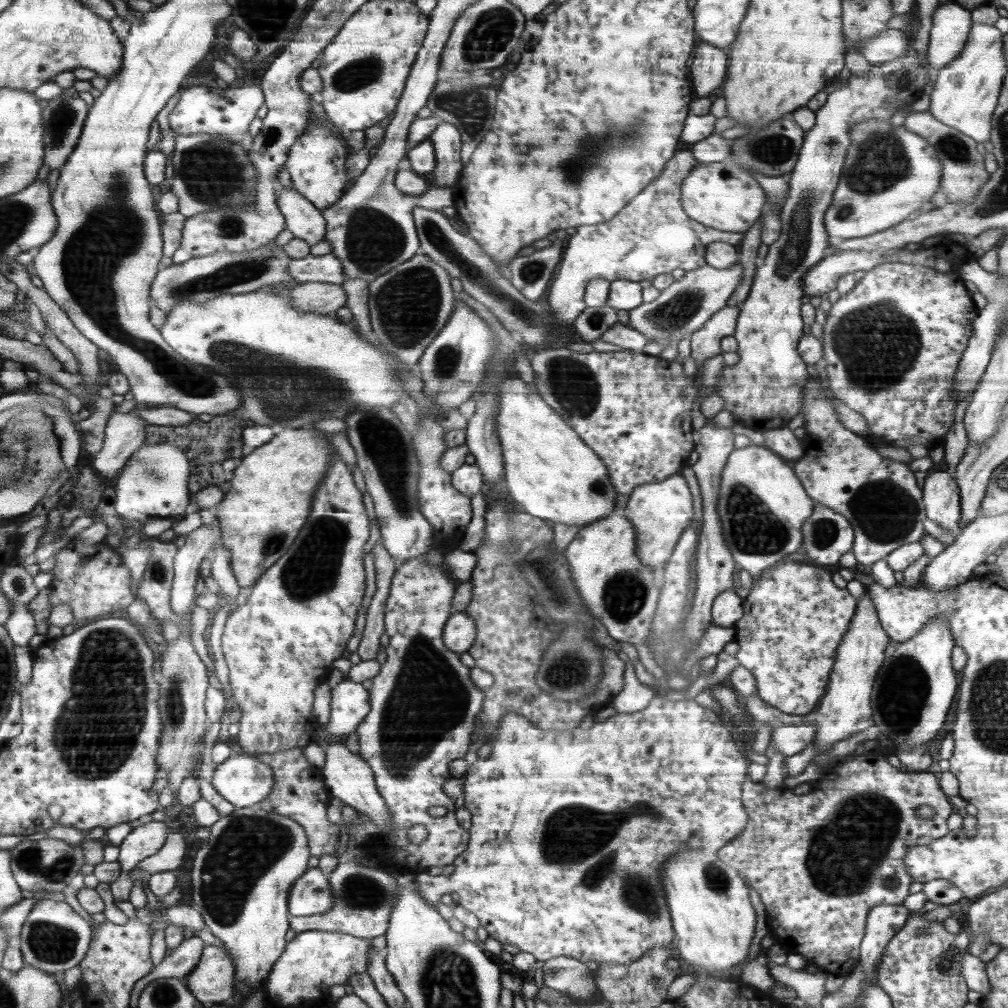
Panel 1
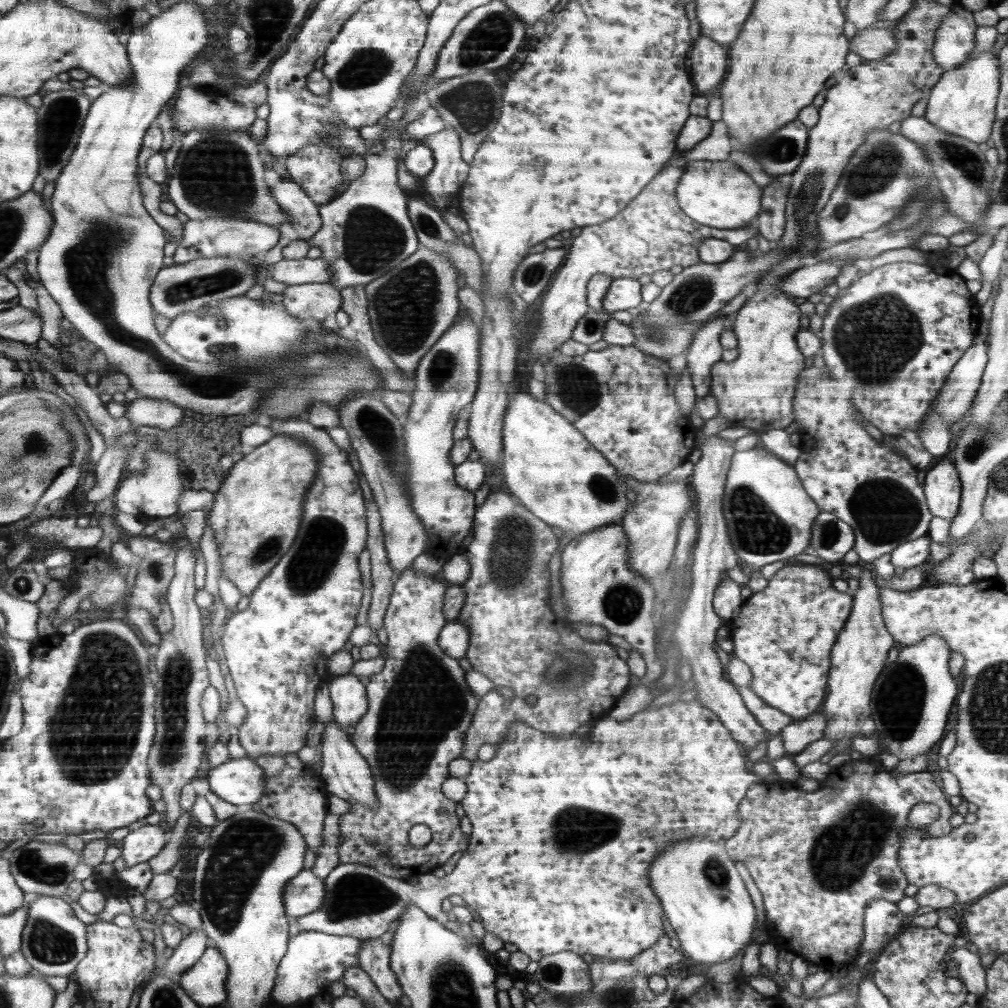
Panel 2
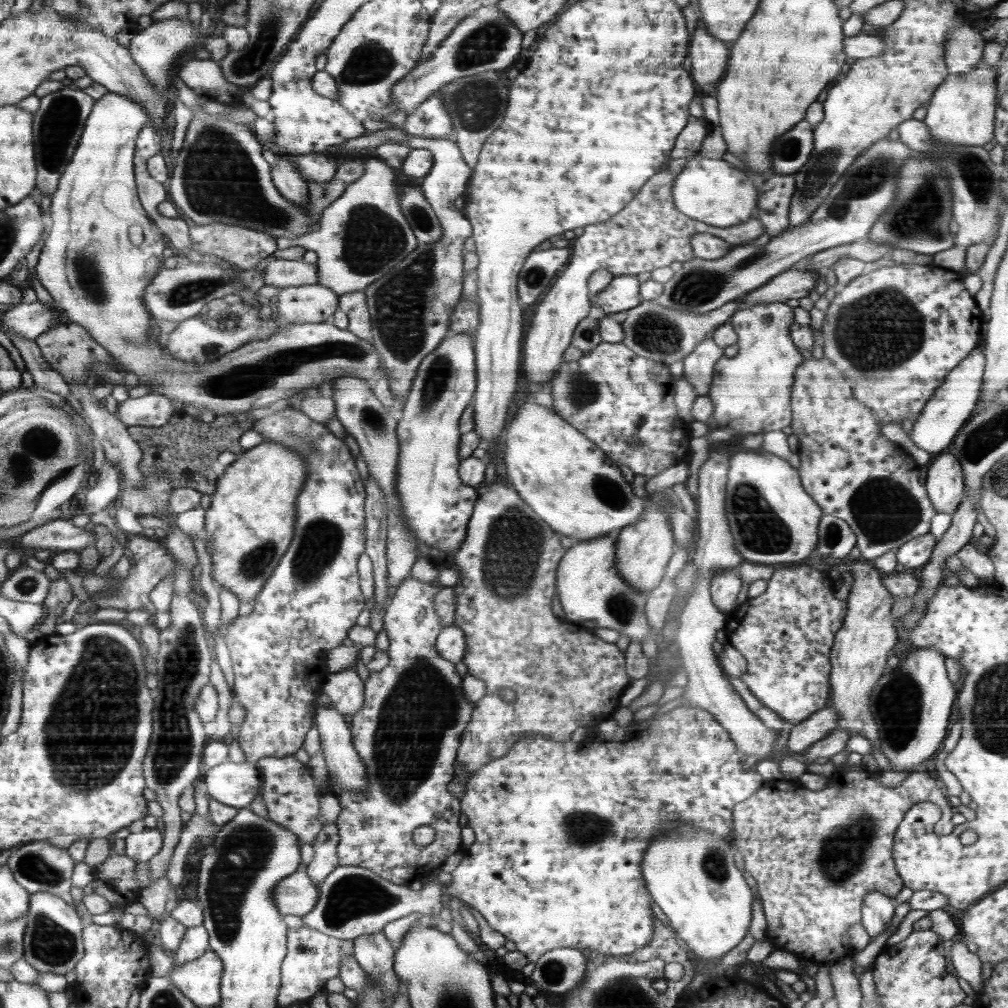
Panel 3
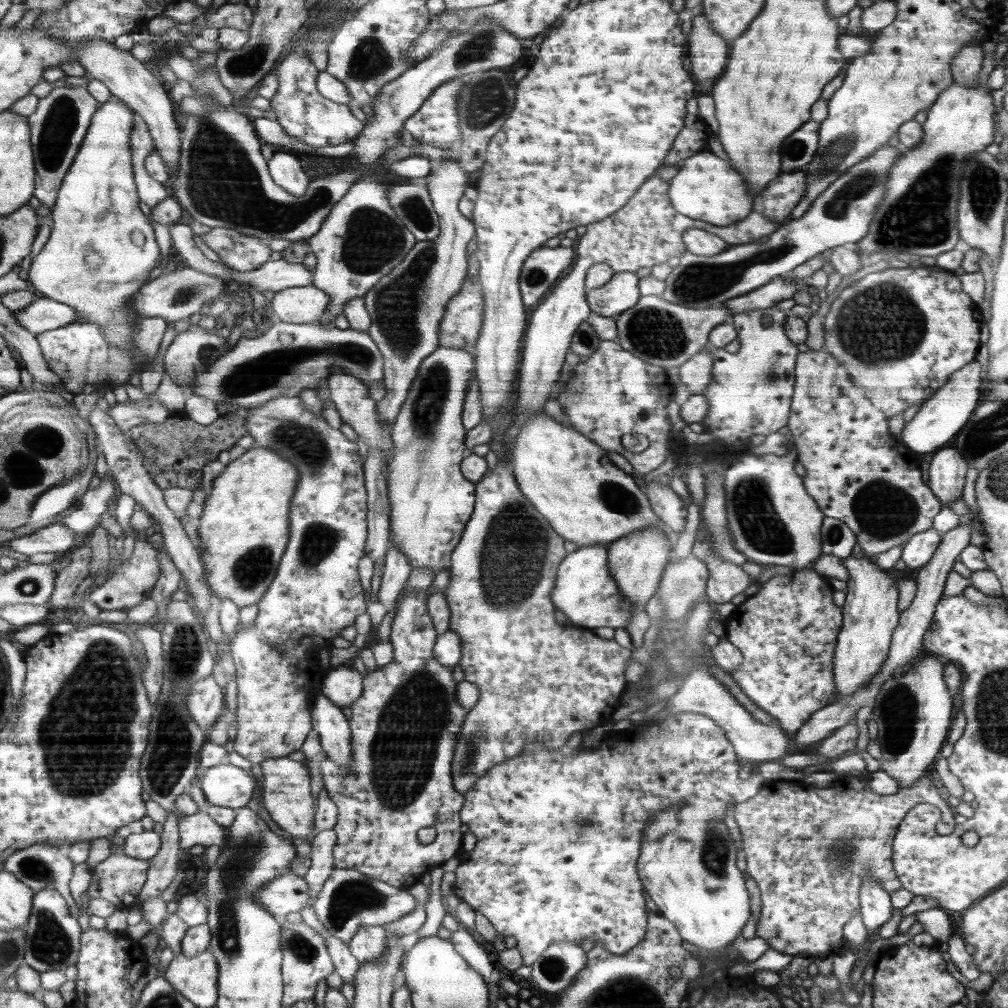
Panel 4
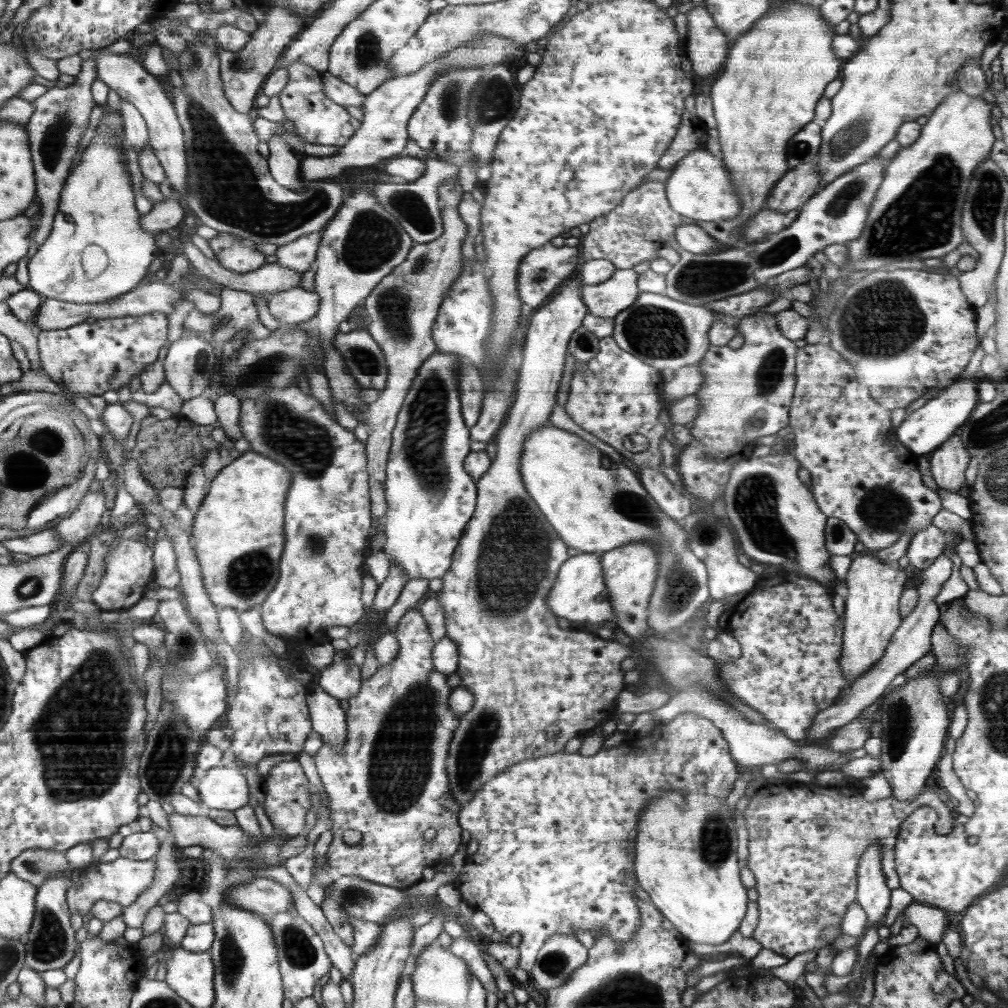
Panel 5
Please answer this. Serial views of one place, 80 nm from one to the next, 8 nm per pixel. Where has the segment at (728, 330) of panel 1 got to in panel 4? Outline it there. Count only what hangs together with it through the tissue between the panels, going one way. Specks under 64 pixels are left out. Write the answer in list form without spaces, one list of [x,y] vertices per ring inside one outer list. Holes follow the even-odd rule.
[[[707,345],[695,354],[688,363],[680,366],[680,383],[686,385],[690,395],[704,394],[704,390],[712,384],[713,359]]]

